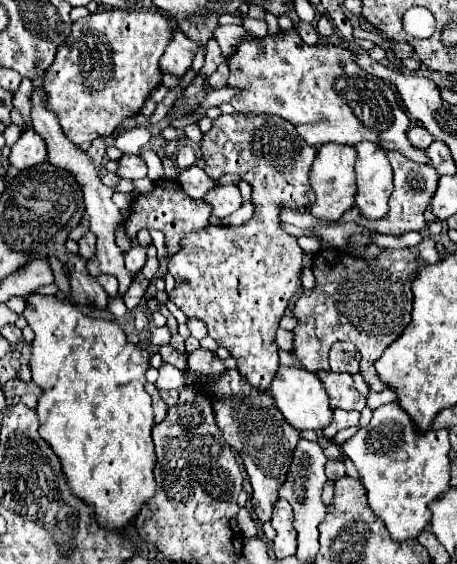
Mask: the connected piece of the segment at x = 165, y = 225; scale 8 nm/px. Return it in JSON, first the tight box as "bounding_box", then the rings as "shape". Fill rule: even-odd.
{"bounding_box":[126,180,210,254],"shape":[[[158,180],[154,190],[146,196],[138,196],[132,204],[132,214],[126,220],[126,233],[131,240],[136,239],[140,228],[156,228],[160,232],[164,232],[166,236],[166,248],[170,254],[176,254],[176,250],[180,250],[180,240],[194,230],[202,230],[206,228],[210,222],[210,206],[204,204],[202,200],[194,200],[190,198],[180,184],[176,184],[174,180]]]}

